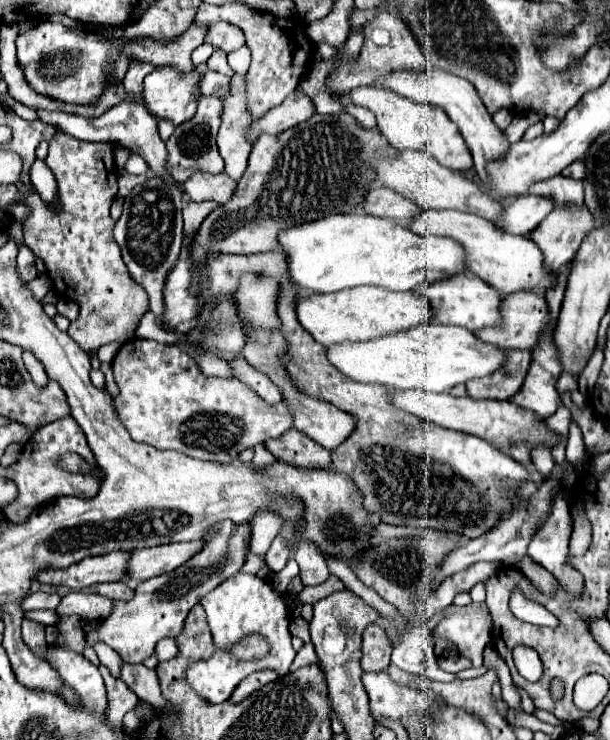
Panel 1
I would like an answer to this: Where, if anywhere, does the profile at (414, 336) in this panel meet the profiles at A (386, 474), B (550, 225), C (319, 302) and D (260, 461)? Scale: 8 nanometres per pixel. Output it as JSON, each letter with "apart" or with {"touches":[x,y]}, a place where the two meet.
{"A":{"touches":[349,376]},"B":"apart","C":{"touches":[377,337]},"D":"apart"}

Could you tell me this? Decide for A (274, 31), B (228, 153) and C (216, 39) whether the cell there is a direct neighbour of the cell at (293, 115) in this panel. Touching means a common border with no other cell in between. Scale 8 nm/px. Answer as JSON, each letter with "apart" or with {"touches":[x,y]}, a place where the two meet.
{"A":{"touches":[276,106]},"B":{"touches":[246,133]},"C":"apart"}

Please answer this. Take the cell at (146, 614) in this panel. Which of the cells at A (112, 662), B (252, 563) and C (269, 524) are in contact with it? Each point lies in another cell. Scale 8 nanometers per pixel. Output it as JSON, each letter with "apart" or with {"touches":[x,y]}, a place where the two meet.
{"A":{"touches":[111,648]},"B":{"touches":[244,561]},"C":{"touches":[249,538]}}

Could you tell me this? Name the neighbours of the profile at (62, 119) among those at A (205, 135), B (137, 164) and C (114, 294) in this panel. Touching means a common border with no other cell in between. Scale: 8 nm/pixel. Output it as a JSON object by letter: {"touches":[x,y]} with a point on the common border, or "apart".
{"A":{"touches":[167,166]},"B":{"touches":[142,158]},"C":{"touches":[86,140]}}

